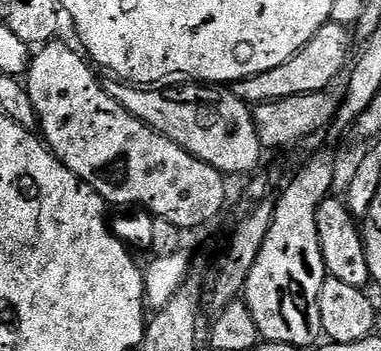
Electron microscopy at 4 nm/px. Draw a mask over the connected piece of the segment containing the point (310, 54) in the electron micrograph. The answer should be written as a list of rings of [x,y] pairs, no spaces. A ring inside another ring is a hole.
[[[328,21],[306,45],[289,61],[281,61],[277,69],[269,69],[265,73],[257,73],[253,77],[245,77],[234,84],[235,96],[243,103],[254,105],[269,101],[282,101],[285,97],[301,97],[301,93],[317,93],[327,91],[330,83],[349,67],[353,35],[348,28]],[[347,58],[348,63],[347,63]]]

